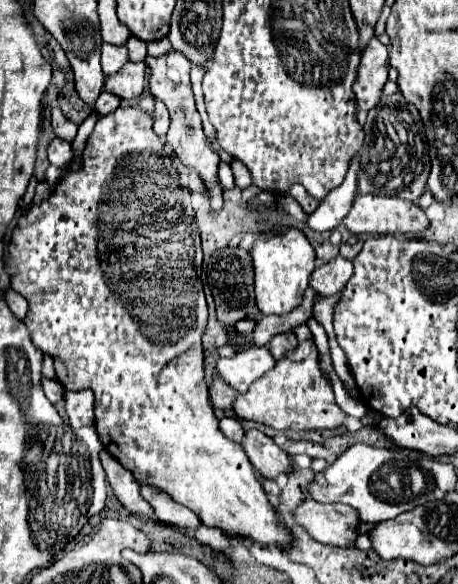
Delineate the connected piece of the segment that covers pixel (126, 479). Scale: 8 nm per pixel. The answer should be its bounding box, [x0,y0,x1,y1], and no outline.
[102,449,154,519]

